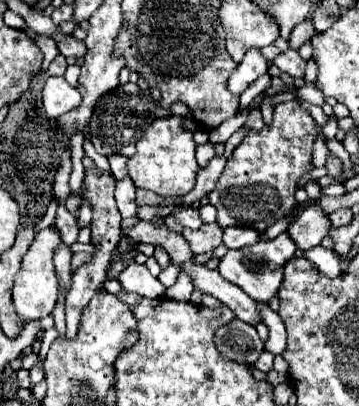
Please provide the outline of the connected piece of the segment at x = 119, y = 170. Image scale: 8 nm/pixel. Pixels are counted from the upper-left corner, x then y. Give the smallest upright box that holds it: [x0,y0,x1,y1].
[107,155,127,181]

